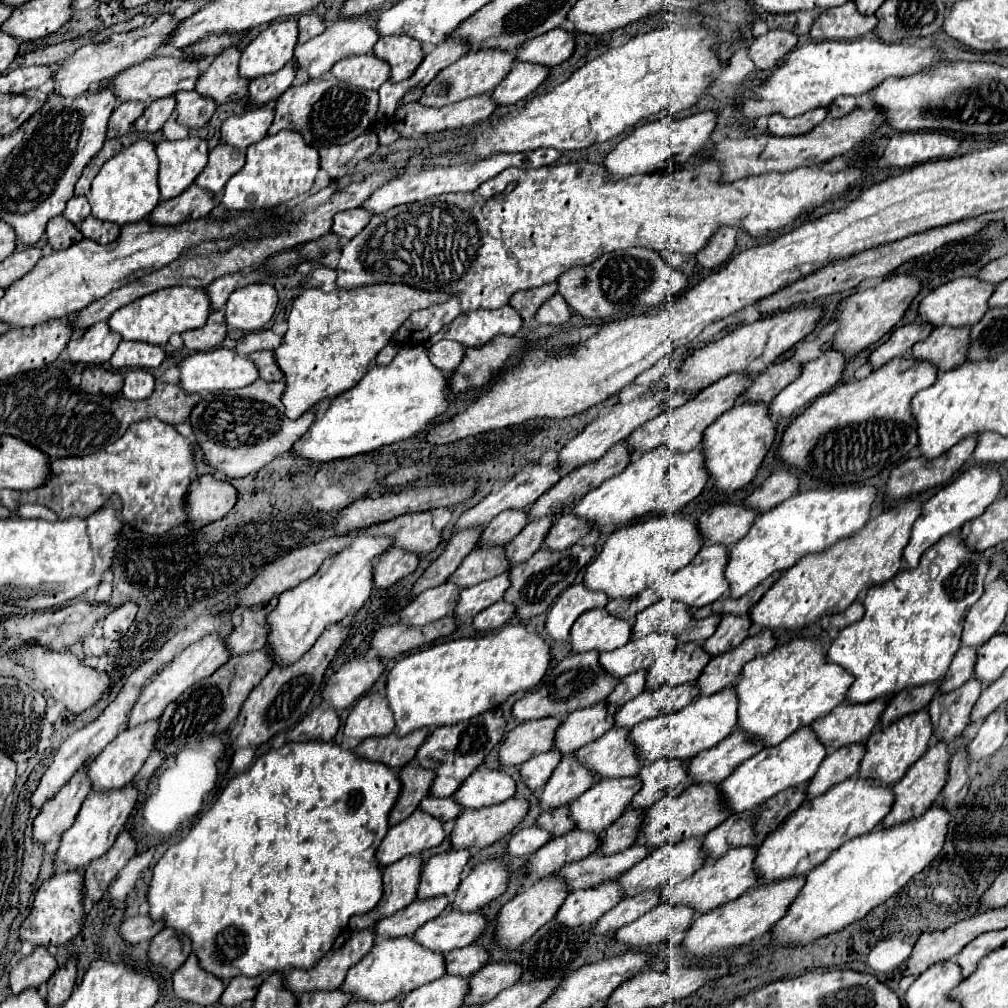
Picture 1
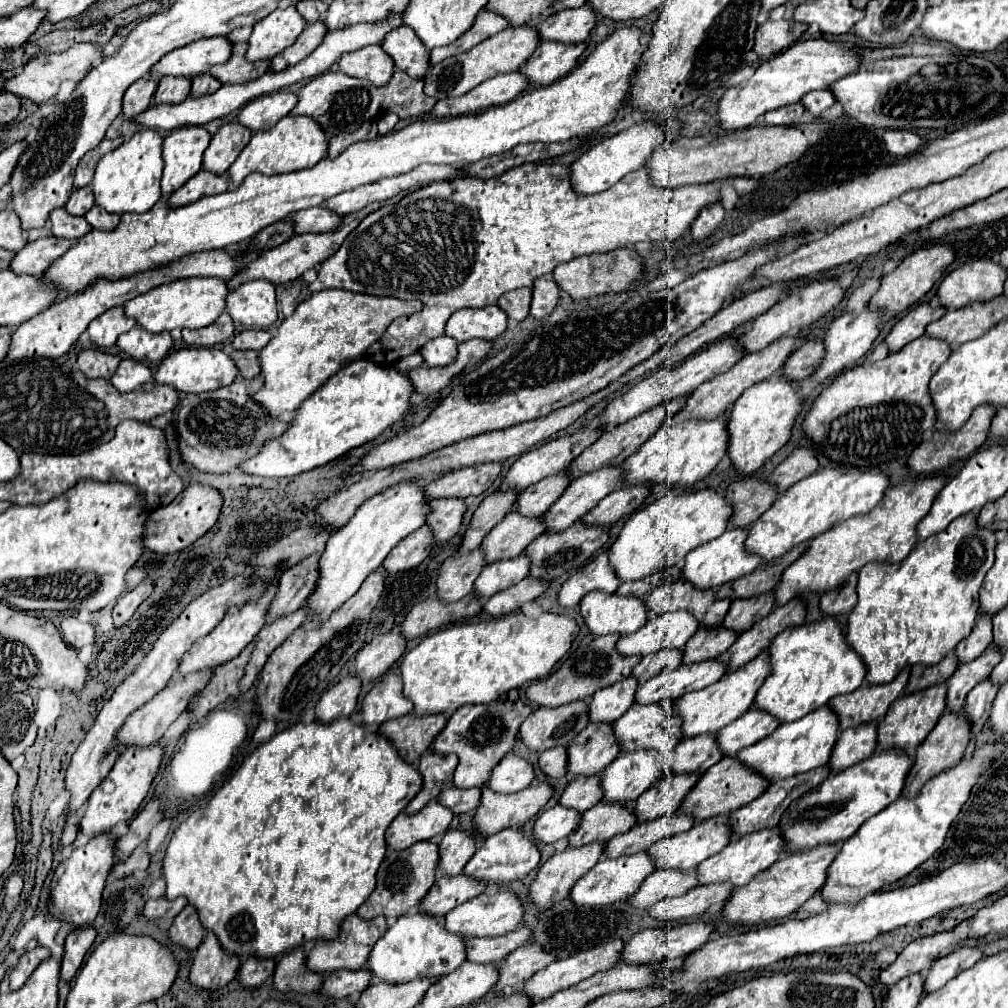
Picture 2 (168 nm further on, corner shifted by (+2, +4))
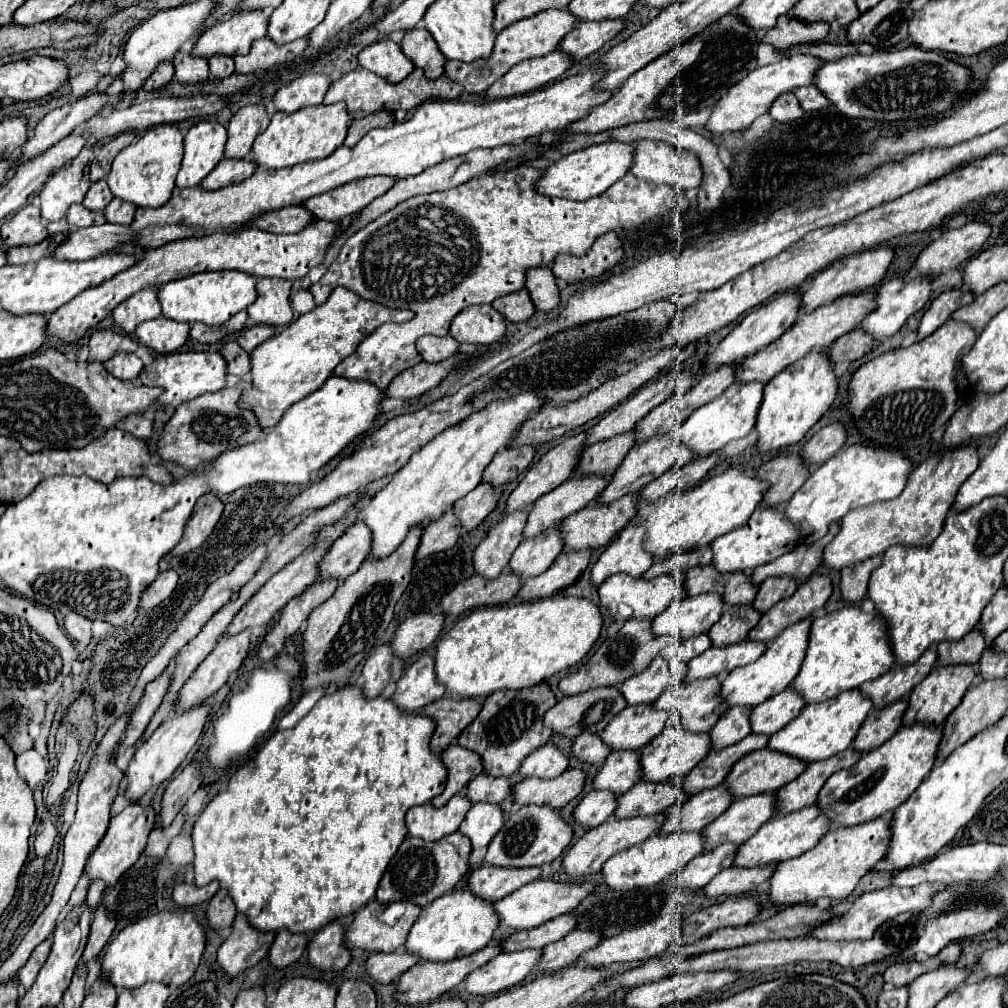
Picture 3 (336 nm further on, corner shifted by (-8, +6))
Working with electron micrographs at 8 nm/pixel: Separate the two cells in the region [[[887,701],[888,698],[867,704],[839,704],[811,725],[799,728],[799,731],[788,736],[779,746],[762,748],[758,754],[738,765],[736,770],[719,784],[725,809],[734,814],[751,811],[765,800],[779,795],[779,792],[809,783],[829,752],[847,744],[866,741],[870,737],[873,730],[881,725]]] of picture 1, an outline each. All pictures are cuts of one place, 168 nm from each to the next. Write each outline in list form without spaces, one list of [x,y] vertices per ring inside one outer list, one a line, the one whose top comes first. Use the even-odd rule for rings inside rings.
[[[888,698],[877,699],[867,704],[849,704],[843,703],[833,708],[828,714],[822,716],[819,720],[815,720],[811,724],[813,733],[817,735],[817,739],[824,744],[827,751],[835,751],[845,747],[847,744],[866,741],[873,730],[881,725],[881,717],[887,705]]]
[[[811,725],[799,728],[799,731],[788,736],[779,746],[762,748],[748,761],[744,760],[744,763],[738,765],[736,770],[719,784],[725,809],[734,814],[751,811],[765,800],[779,795],[779,792],[809,783],[828,754],[829,751],[819,742]]]

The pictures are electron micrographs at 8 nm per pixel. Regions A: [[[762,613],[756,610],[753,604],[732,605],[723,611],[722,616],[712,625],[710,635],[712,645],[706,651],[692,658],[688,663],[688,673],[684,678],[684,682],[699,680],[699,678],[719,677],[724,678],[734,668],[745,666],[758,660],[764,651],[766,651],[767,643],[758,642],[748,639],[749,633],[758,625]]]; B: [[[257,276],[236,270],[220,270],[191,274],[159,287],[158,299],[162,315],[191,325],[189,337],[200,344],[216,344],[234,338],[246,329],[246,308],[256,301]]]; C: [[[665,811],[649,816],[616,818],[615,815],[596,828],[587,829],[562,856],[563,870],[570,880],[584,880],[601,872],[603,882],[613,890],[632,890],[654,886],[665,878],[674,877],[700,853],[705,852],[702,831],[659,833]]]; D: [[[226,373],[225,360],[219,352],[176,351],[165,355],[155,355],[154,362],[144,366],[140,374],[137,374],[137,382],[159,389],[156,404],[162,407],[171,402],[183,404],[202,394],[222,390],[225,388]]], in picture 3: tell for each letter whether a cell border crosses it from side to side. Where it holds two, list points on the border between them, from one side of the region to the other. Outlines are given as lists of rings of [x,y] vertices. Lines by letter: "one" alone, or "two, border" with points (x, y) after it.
A: two, border (747, 639), (725, 645), (712, 645)
B: two, border (245, 311), (241, 309), (219, 324), (208, 325), (196, 320), (191, 325)
C: two, border (658, 833), (652, 833), (642, 841), (621, 849), (600, 868), (601, 871)
D: one

